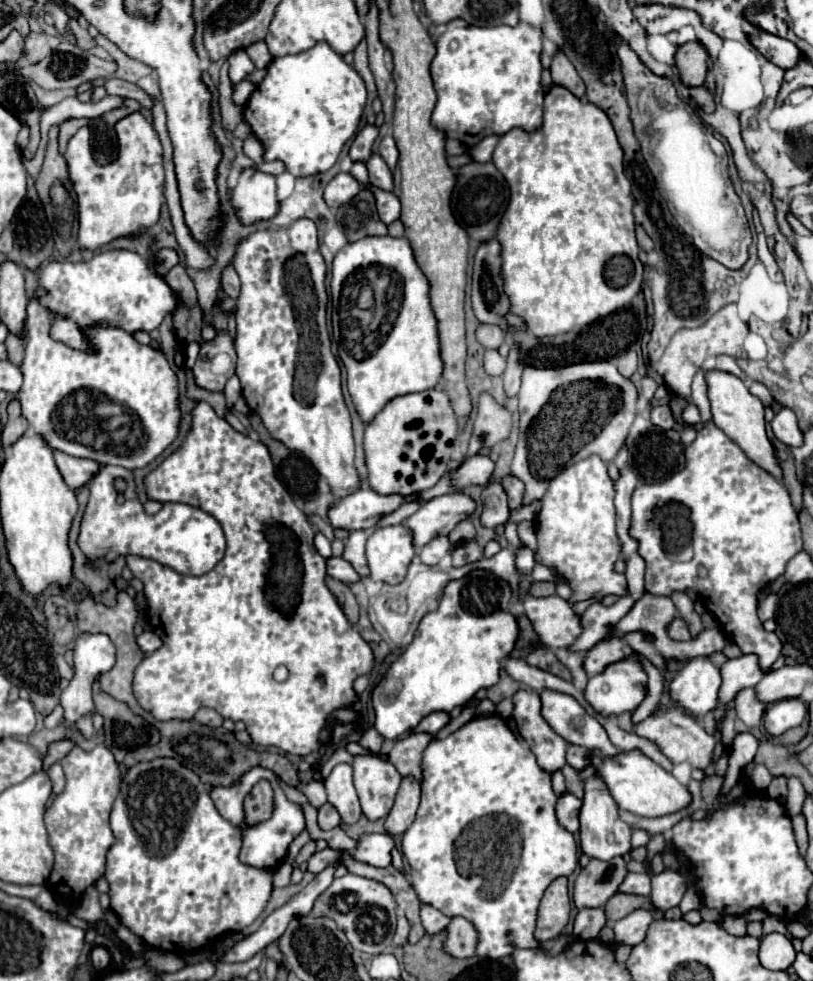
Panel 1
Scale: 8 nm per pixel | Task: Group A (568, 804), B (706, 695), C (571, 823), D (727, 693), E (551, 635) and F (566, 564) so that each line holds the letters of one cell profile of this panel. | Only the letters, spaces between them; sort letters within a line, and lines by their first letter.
A C
B
D
E
F

